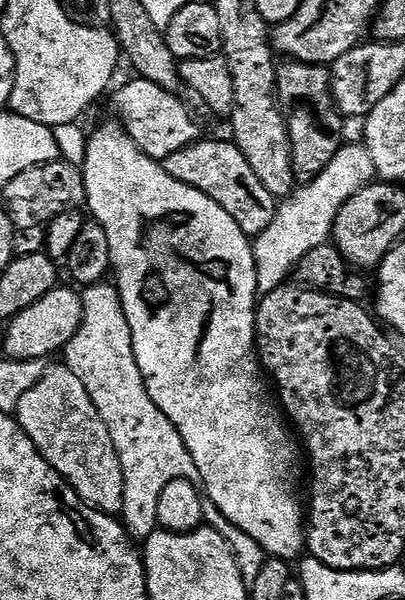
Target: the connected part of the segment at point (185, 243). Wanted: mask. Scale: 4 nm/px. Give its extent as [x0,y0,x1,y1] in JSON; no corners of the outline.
[82,122,306,561]

